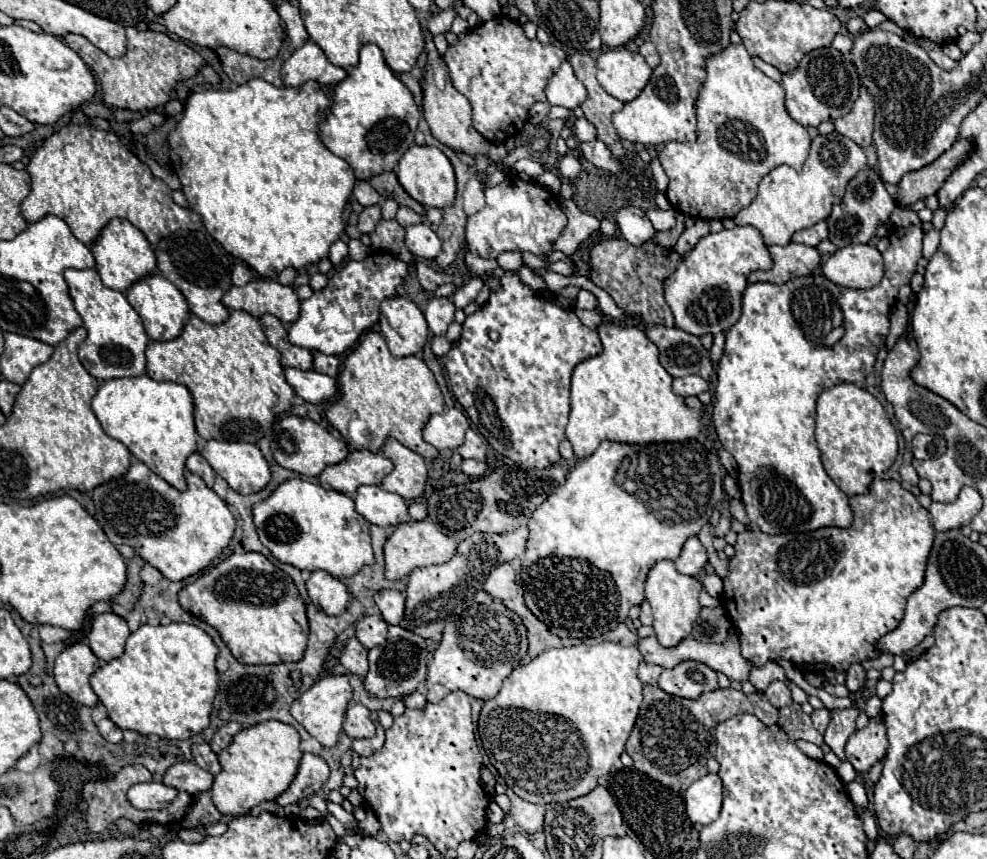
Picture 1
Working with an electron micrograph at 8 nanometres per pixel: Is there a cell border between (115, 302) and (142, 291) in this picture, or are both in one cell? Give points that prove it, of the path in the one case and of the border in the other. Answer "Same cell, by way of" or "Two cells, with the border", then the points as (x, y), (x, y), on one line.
Two cells, with the border (126, 294), (128, 303), (140, 315), (146, 333), (151, 340)

